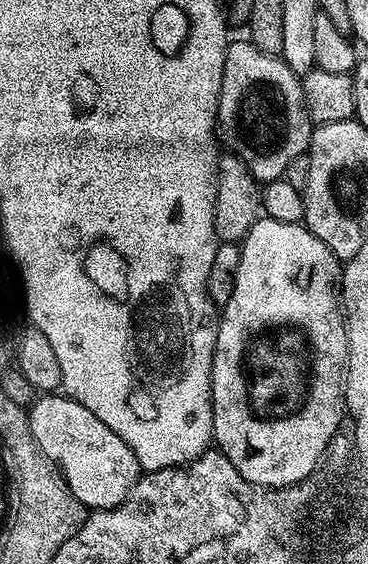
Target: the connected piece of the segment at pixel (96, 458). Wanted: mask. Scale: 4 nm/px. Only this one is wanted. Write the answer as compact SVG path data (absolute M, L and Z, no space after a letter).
M47 392L36 397L29 407L31 431L50 462L55 463L68 488L81 500L81 504L91 510L113 510L120 506L131 494L131 489L141 477L141 467L137 456L89 408L77 404L73 399L59 392Z

